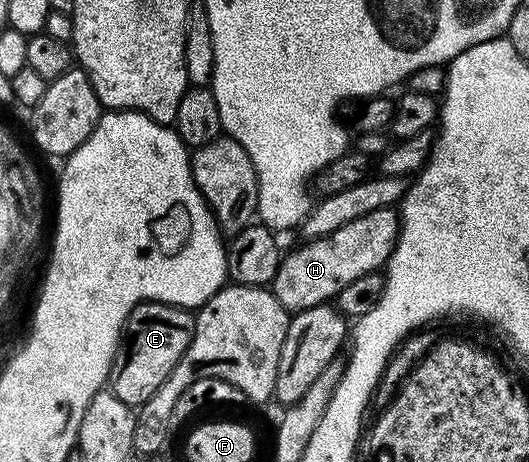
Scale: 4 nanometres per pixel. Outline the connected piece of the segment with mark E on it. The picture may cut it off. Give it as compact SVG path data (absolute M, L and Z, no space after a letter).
M145 302L132 309L126 321L126 348L128 357L124 365L113 367L110 373L110 390L122 402L126 402L133 410L150 402L154 394L158 394L158 386L170 378L174 366L186 354L190 342L194 338L196 317L189 309L177 308L175 304L158 304Z

